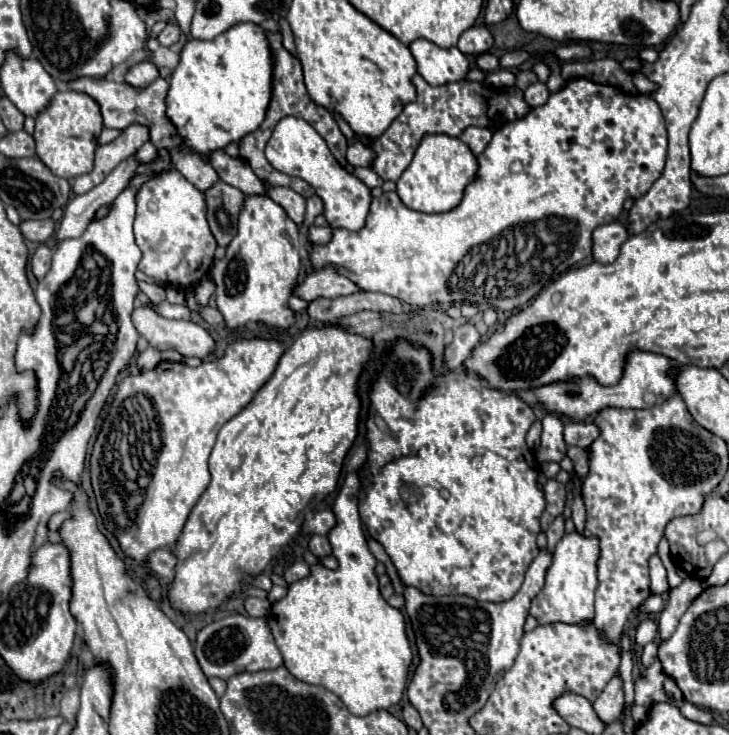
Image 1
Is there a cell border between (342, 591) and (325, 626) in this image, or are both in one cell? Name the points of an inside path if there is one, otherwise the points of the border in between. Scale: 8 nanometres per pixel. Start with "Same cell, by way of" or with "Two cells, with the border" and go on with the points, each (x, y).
Same cell, by way of (331, 608)

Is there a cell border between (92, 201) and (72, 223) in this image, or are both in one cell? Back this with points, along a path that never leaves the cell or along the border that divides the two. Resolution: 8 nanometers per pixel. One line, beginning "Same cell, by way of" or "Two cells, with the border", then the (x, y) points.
Same cell, by way of (83, 216)

